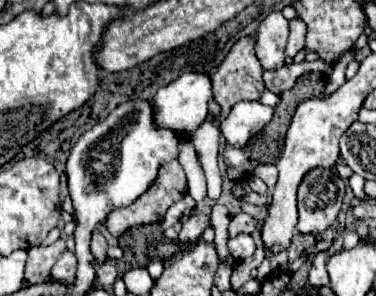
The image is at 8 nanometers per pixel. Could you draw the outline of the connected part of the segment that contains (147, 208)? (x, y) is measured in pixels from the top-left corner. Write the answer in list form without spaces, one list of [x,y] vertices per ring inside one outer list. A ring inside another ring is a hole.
[[[172,160],[170,164],[164,164],[160,168],[158,180],[150,186],[146,194],[142,194],[134,204],[130,204],[130,208],[120,208],[118,212],[110,214],[106,228],[112,236],[118,238],[132,226],[162,222],[166,210],[176,200],[180,200],[184,192],[186,192],[184,168],[178,164],[178,160]]]

